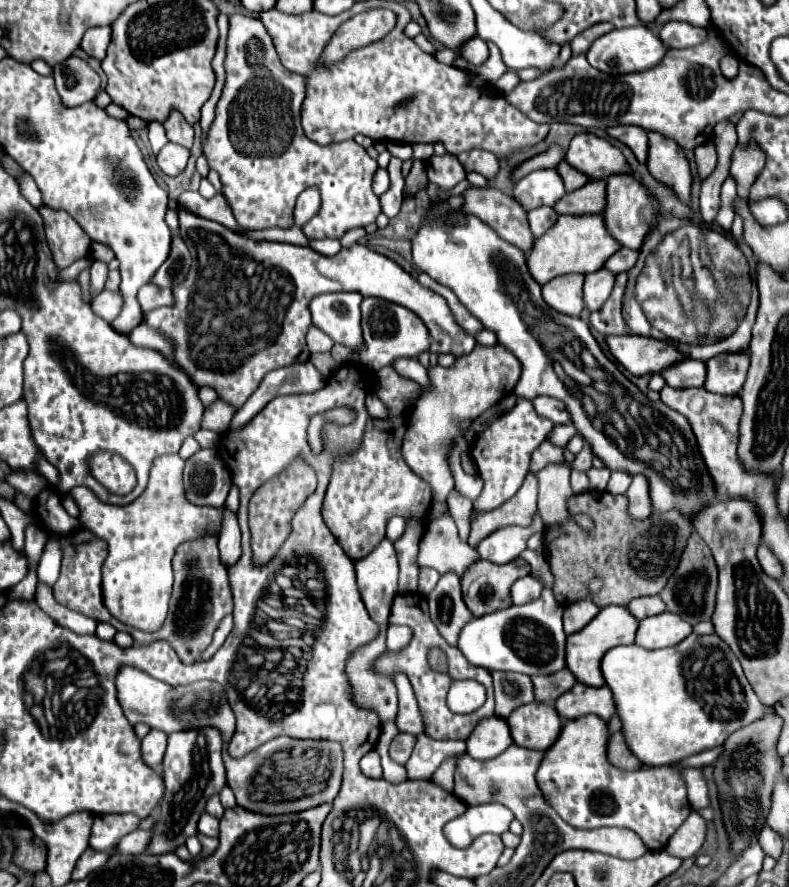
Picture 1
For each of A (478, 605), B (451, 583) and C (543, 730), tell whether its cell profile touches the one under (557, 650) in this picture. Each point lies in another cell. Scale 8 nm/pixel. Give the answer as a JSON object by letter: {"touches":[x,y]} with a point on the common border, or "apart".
{"A":{"touches":[491,612]},"B":{"touches":[460,629]},"C":"apart"}

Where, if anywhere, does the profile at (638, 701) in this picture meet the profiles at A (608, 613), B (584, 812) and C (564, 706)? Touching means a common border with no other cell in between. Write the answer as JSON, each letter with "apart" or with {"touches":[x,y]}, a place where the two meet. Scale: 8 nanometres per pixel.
{"A":{"touches":[604,655]},"B":{"touches":[686,757]},"C":{"touches":[612,698]}}

